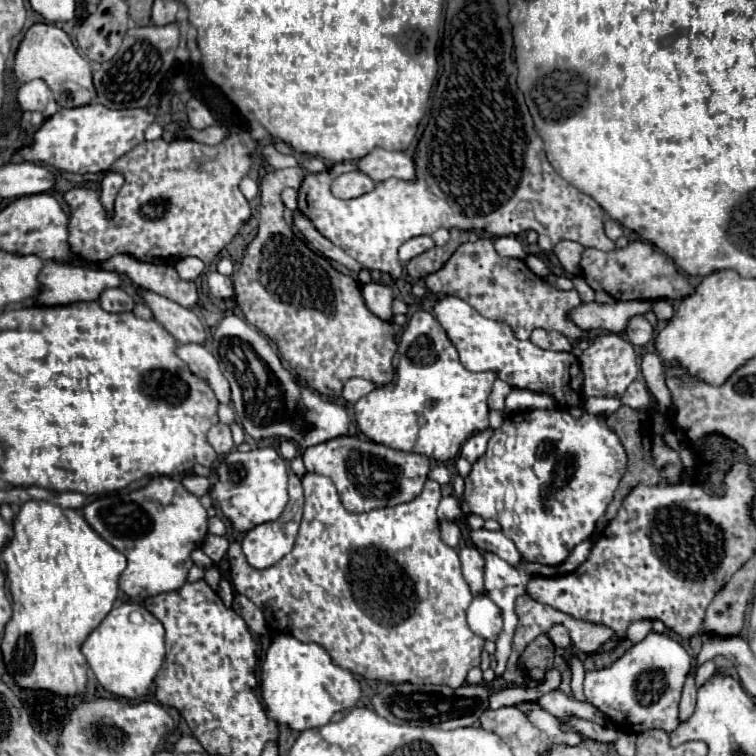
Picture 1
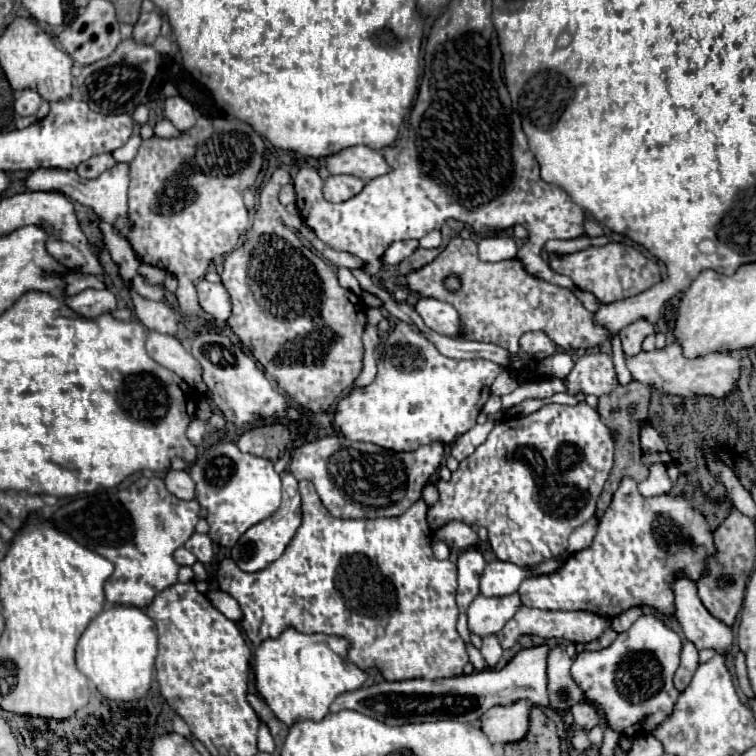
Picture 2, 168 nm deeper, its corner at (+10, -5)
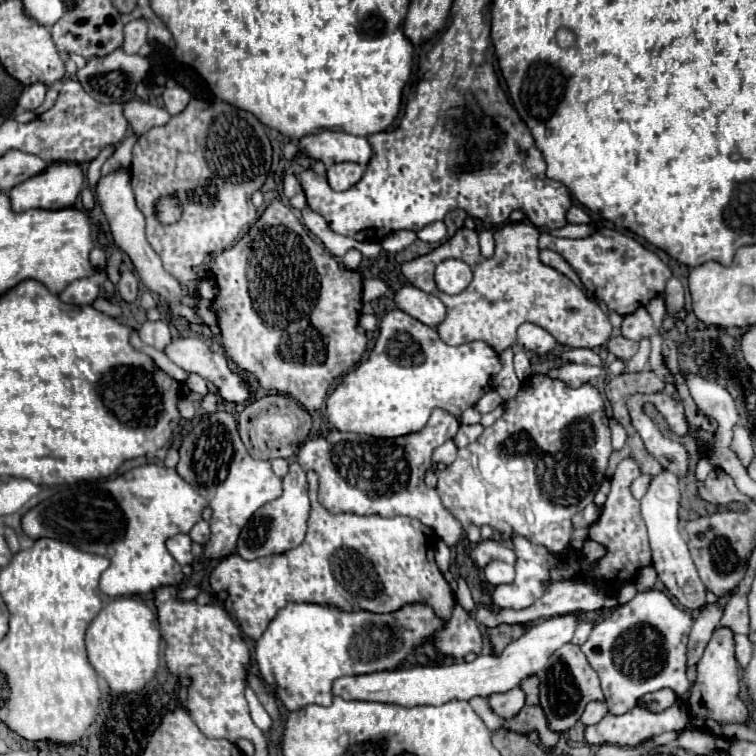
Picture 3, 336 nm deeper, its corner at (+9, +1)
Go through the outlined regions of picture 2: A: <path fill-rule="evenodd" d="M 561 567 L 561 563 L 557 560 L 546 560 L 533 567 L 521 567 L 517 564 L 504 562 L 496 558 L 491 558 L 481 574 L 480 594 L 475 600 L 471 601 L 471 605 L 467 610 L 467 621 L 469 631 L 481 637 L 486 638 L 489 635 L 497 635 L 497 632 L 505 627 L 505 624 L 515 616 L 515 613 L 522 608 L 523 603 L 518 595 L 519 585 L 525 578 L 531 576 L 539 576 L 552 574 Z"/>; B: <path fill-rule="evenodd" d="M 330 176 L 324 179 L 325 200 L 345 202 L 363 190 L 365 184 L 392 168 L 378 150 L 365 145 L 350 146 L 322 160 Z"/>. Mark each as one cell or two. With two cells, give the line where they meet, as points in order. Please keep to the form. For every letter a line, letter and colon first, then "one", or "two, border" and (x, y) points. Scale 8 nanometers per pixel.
A: two, border (517, 592), (499, 597), (480, 594)
B: two, border (331, 175), (356, 175), (365, 183)

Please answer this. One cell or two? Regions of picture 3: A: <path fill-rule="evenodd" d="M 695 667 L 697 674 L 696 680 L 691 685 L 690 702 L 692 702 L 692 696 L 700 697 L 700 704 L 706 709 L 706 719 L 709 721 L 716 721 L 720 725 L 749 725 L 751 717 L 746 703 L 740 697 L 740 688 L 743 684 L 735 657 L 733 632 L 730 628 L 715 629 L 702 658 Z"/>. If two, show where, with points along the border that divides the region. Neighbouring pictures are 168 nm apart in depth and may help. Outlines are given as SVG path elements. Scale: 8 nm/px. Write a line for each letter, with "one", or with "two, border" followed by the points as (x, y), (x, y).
A: one

